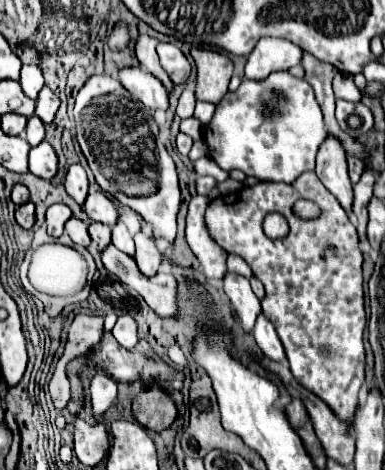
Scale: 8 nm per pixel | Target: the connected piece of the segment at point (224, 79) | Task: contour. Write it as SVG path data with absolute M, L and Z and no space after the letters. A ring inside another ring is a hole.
M193 48L191 56L197 64L197 100L219 104L221 98L227 94L233 74L231 60L225 54L199 48Z

